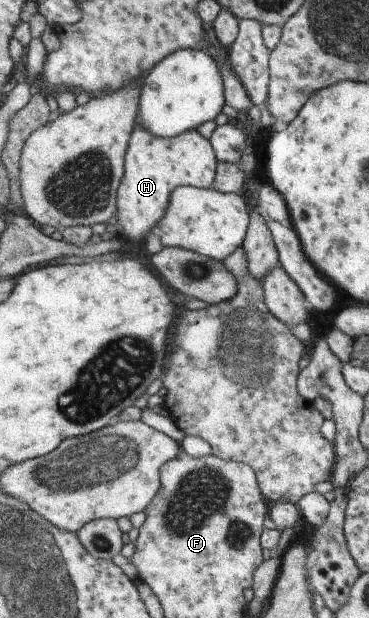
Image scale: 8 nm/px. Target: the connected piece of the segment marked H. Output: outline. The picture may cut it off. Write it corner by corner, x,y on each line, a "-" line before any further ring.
137,122
126,154
126,173
118,190
118,234
131,244
143,245
145,236
165,216
171,193
183,185
213,187
218,164
214,144
196,129
176,137
160,137

